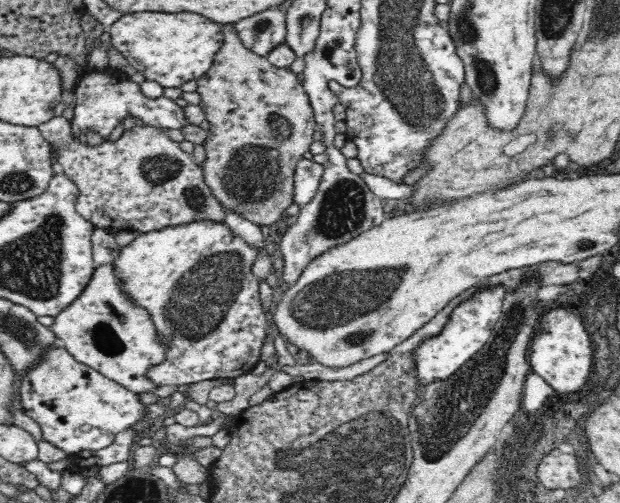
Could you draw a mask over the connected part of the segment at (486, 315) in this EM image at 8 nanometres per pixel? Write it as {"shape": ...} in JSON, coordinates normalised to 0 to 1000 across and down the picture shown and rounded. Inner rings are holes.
{"shape":[[[805,565],[794,567],[790,575],[768,575],[761,588],[744,596],[742,606],[735,606],[729,614],[710,664],[692,668],[690,674],[674,684],[671,722],[674,722],[677,765],[690,765],[703,753],[716,757],[787,682],[787,674],[792,674],[795,662],[795,650],[806,634],[815,586],[813,571]]]}

